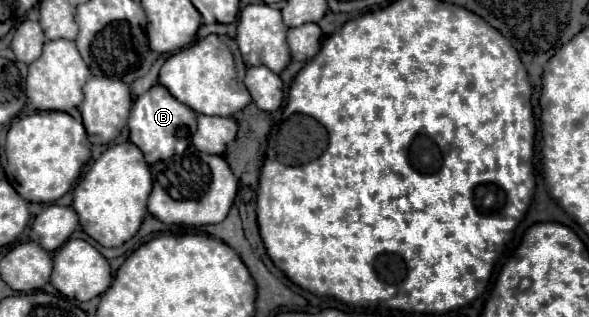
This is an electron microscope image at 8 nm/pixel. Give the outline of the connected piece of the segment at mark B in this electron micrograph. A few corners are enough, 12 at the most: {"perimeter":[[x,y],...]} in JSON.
{"perimeter":[[156,84],[130,110],[148,164],[188,148],[196,112]]}

